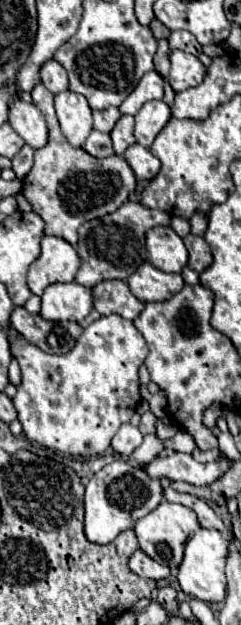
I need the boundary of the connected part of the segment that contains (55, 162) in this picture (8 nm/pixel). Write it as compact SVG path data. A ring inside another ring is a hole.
M36 84L30 94L32 104L46 116L48 144L34 152L32 170L26 174L20 192L28 200L32 210L44 220L44 232L48 236L64 238L66 242L76 246L80 224L92 218L100 218L122 206L128 200L128 194L134 190L136 178L122 156L114 154L108 158L94 158L82 148L70 146L56 120L54 96L42 84Z

